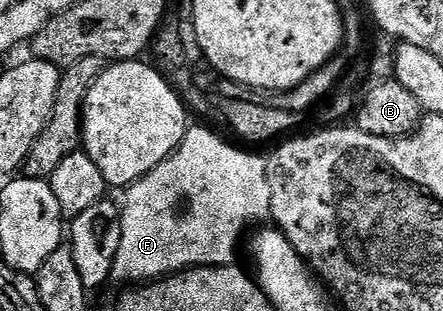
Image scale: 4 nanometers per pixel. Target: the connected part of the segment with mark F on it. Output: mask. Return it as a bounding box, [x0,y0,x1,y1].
[110,126,272,285]

